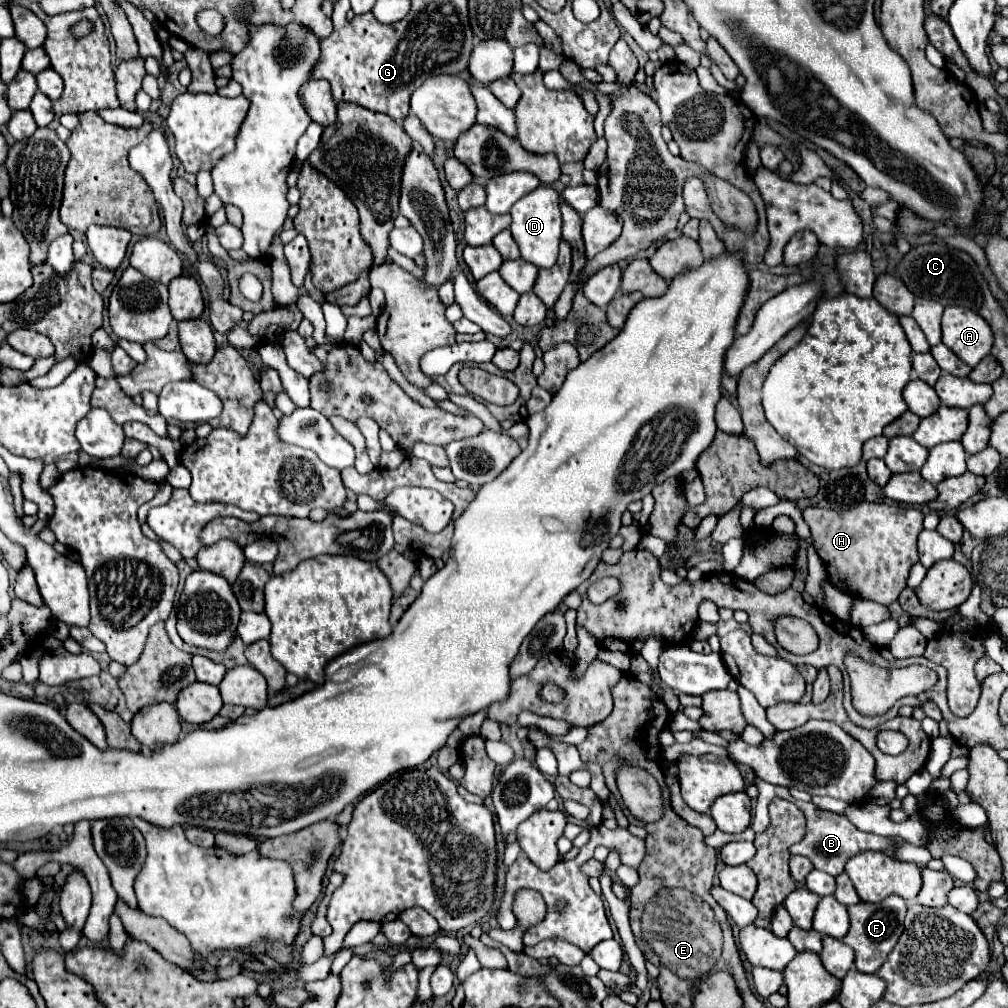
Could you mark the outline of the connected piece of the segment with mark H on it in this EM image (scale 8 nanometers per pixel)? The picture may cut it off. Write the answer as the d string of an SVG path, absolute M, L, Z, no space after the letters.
M860 503L848 511L832 511L824 507L806 507L804 521L808 523L814 539L814 547L826 567L828 579L838 587L846 587L852 597L870 599L882 605L890 605L898 599L900 591L906 587L906 577L910 567L918 561L916 537L922 531L924 515L914 507L898 507L886 503Z

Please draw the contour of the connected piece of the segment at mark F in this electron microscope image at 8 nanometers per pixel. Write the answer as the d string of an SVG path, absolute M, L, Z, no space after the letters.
M890 895L878 903L856 903L848 907L850 911L850 931L842 939L846 945L850 945L856 953L854 965L862 973L876 973L880 965L886 961L888 953L898 943L898 937L904 931L904 917L906 917L906 901L898 895Z

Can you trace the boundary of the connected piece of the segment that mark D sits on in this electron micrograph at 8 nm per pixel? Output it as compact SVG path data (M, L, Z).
M538 187L534 193L518 199L510 211L512 215L512 237L516 239L522 257L536 267L552 267L558 259L558 245L562 241L562 215L558 207L560 195L552 187Z

